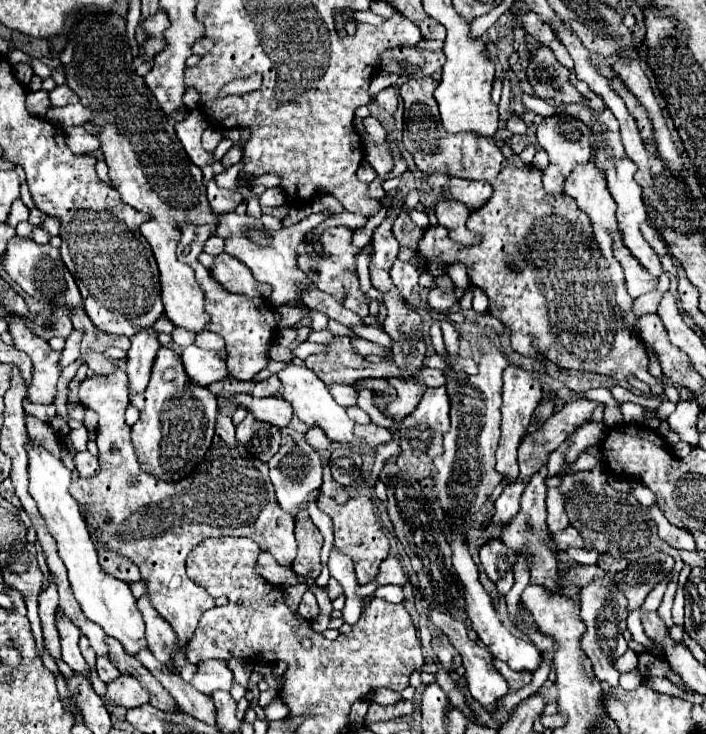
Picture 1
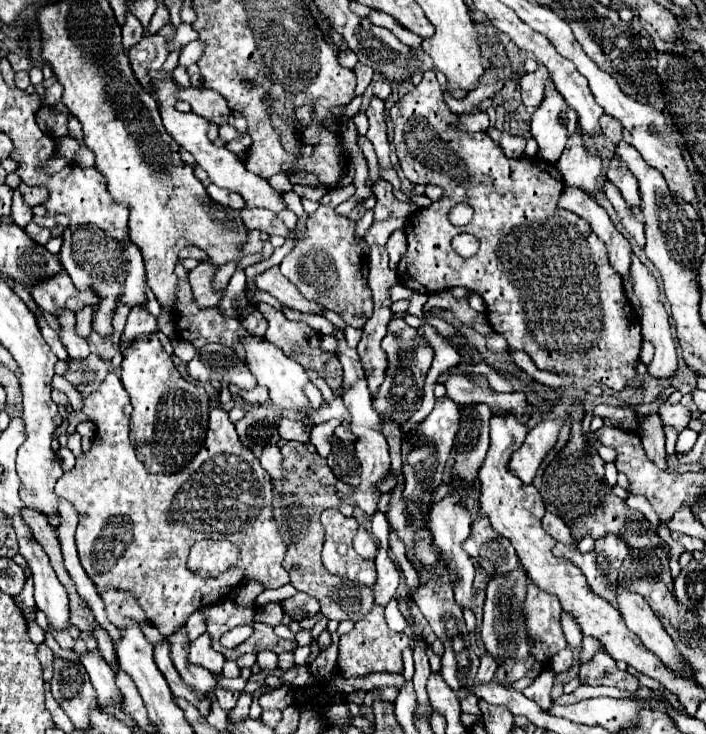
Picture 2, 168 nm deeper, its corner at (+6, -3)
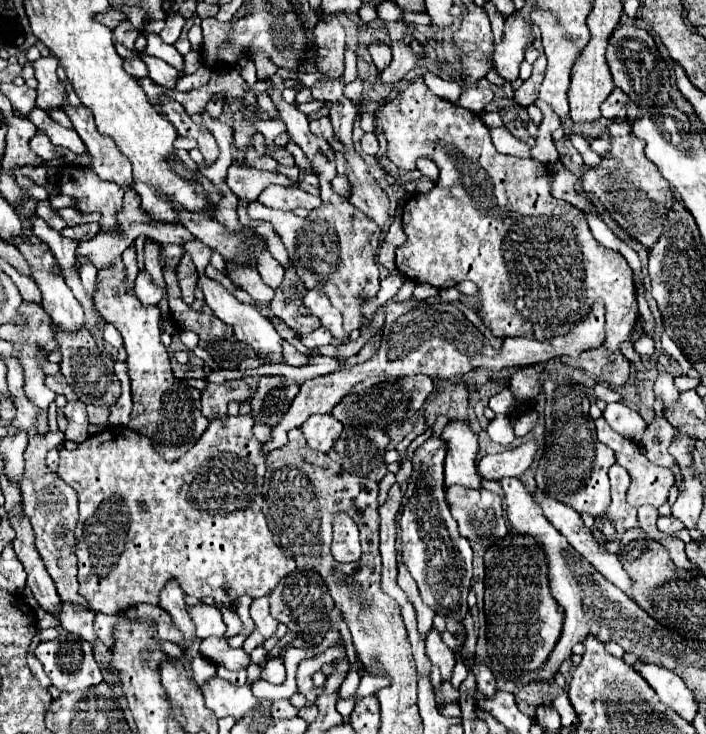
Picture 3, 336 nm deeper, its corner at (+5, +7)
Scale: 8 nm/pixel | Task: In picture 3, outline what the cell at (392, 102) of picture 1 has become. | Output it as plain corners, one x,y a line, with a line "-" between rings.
374,42
374,44
370,44
368,50
370,50
370,56
372,56
374,66
378,68
378,72
386,70
388,64
390,64
390,60
392,60
392,50
390,50
390,46
386,46
386,44
382,44
382,42

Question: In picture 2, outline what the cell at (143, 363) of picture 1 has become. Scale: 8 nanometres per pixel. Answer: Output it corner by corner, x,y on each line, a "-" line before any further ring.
133,306
131,308
131,314
127,318
127,326
125,326
125,332
121,336
121,350
127,348
129,340
133,340
135,336
141,336
141,334
149,334
149,332
157,332
157,318
153,314
149,314
149,310
143,306

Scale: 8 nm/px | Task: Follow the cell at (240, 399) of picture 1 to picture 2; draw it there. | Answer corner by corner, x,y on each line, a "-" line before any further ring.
283,418
283,420
281,420
279,434
281,434
281,438
285,438
285,440
297,440
297,442
309,444
311,426
309,426
307,422
303,422
303,420
299,420
299,422
293,422
293,420
287,420
287,418

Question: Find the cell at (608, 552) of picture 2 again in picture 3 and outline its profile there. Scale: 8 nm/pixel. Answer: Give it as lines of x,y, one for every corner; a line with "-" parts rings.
614,464
610,468
610,484
612,484
612,504
602,514
602,518
596,518
592,534
594,540
598,540
608,552
616,554
620,550
620,538
626,530
632,530
638,526
636,520
636,508
626,502
626,490
630,484
628,472

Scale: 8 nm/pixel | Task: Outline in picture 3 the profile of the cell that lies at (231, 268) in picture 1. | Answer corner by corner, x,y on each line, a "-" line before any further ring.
188,254
182,256
180,264
178,264
178,282
180,282
180,288
182,288
182,298
192,304
196,298
194,298
194,290
198,286
198,272
196,272
196,266
192,262
192,258

